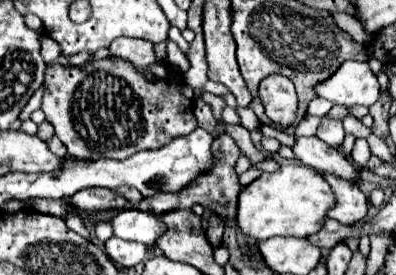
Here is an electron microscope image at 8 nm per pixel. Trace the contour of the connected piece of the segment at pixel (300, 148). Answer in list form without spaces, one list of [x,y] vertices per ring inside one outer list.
[[[316,136],[298,138],[292,150],[304,166],[310,166],[320,174],[332,174],[332,176],[338,176],[348,182],[360,180],[358,168],[350,160],[346,160],[336,148],[328,146],[326,142],[322,142]]]

